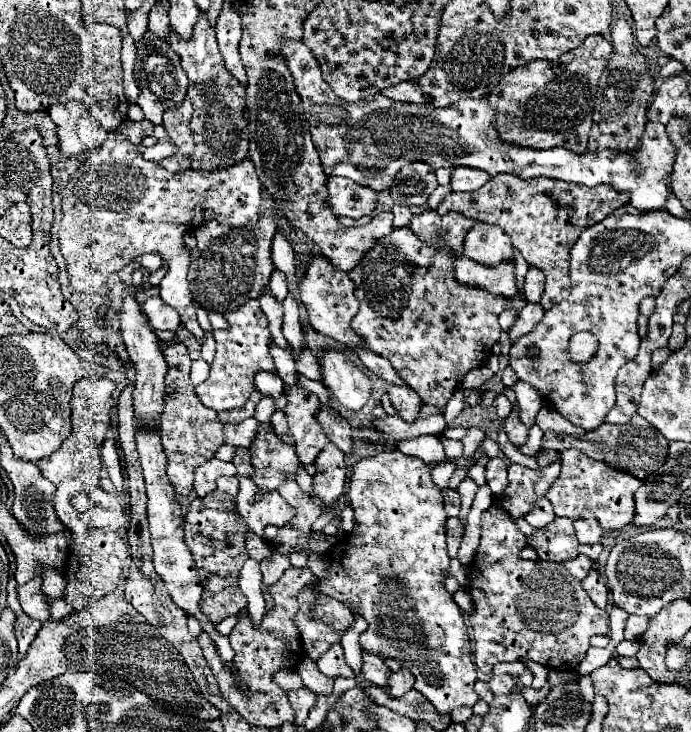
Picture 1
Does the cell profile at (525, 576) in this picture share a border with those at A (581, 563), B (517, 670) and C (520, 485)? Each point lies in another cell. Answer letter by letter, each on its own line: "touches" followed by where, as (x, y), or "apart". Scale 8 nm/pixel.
A: touches (570, 573)
B: touches (508, 662)
C: touches (504, 511)

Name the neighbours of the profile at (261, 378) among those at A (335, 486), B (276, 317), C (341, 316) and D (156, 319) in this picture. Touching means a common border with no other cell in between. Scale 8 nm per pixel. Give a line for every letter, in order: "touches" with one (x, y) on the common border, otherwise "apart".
A: apart
B: apart
C: apart
D: apart

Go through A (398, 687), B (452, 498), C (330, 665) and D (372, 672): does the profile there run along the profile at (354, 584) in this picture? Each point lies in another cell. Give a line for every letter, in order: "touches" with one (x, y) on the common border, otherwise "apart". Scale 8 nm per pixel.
A: touches (412, 675)
B: touches (444, 504)
C: touches (328, 649)
D: touches (374, 654)

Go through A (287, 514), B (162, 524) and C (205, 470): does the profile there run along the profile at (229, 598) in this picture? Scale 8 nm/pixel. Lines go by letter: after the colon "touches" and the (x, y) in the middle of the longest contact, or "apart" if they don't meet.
A: touches (237, 494)
B: touches (197, 573)
C: touches (216, 484)

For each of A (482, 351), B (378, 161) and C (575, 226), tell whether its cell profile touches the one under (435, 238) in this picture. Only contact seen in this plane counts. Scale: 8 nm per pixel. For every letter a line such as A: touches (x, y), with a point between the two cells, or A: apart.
A: touches (427, 243)
B: apart
C: touches (458, 213)

